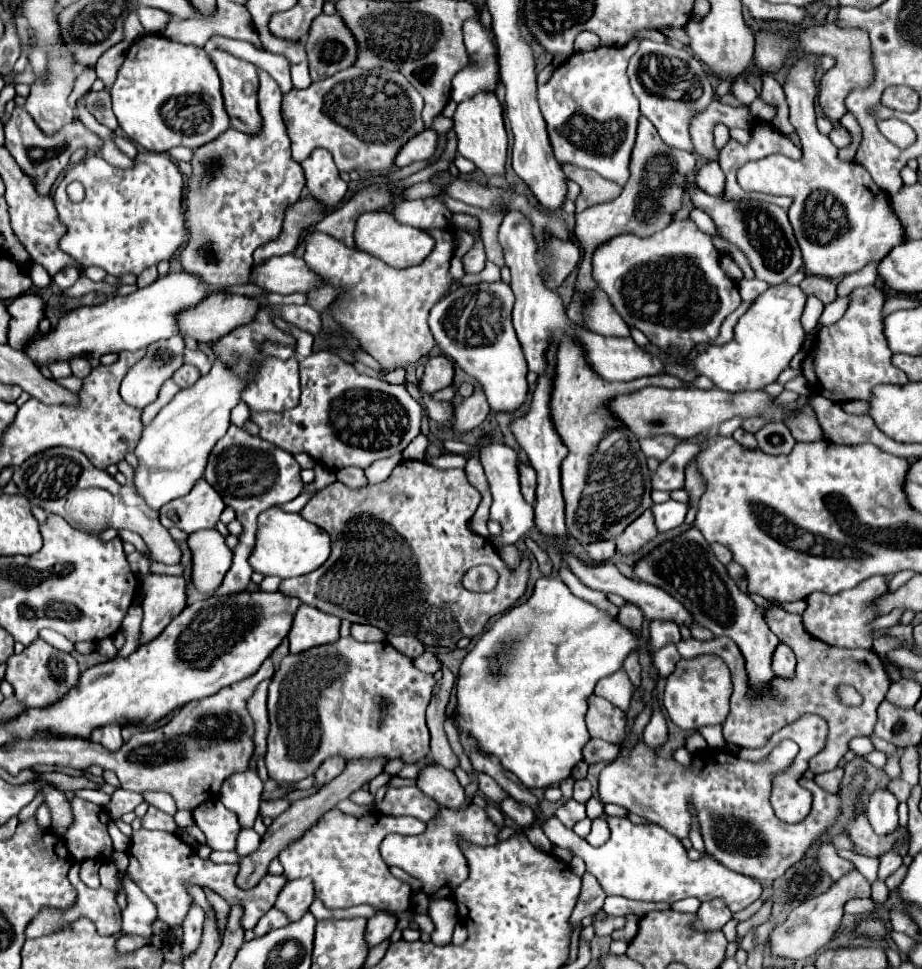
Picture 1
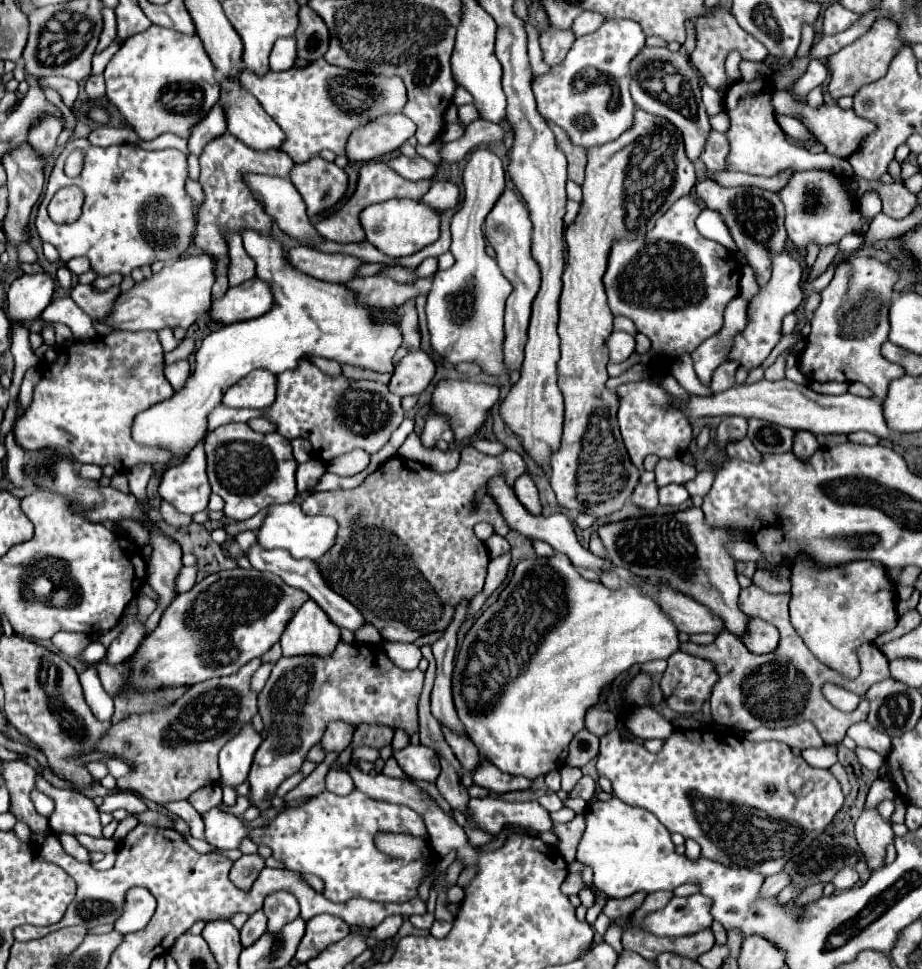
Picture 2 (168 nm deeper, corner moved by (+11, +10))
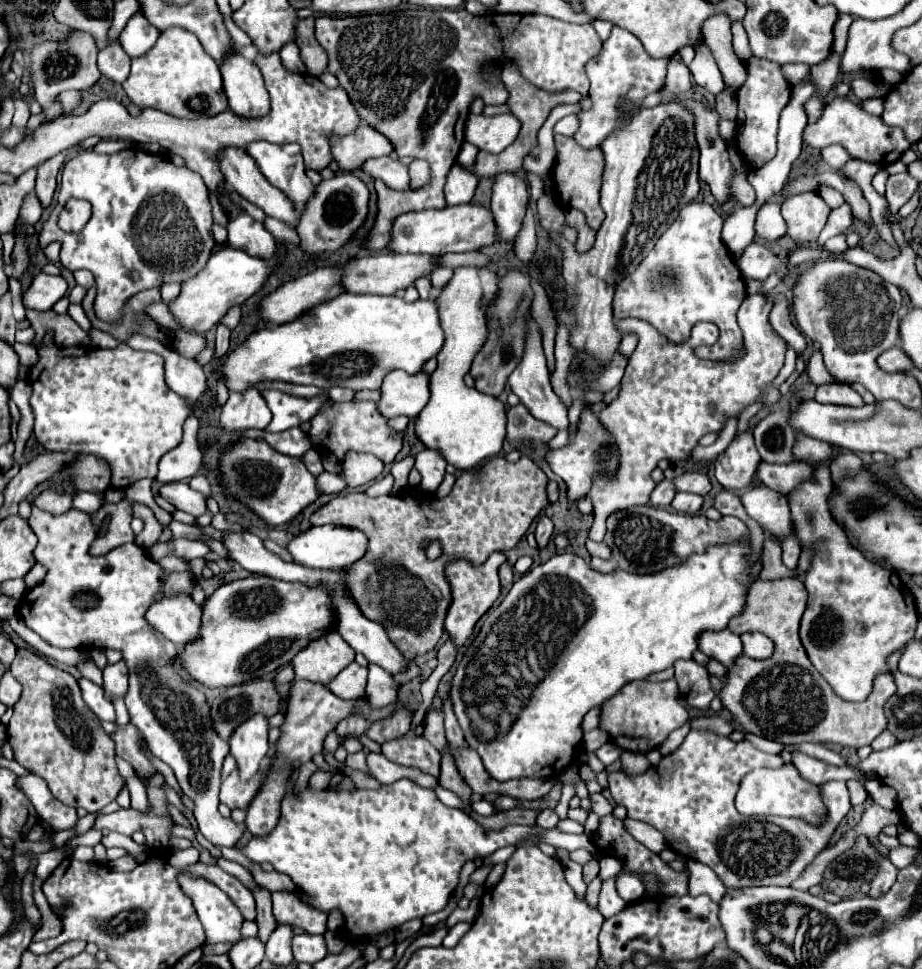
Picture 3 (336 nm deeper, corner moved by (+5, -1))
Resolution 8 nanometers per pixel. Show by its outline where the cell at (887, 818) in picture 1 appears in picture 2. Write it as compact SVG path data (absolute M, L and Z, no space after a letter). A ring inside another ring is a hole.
M864 809L856 821L856 839L868 857L868 867L876 871L884 865L886 845L894 841L894 833L878 809Z

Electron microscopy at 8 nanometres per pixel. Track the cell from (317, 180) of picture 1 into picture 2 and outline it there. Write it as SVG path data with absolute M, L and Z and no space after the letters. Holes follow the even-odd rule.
M314 155L304 163L296 163L290 171L290 179L306 203L308 215L332 211L348 185L346 171L328 163L320 155Z

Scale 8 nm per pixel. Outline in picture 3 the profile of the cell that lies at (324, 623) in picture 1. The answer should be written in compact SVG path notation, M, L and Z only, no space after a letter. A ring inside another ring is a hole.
M334 630L322 636L322 640L316 640L314 644L308 644L308 648L298 652L292 664L296 670L296 678L328 684L352 660L354 660L354 650Z

